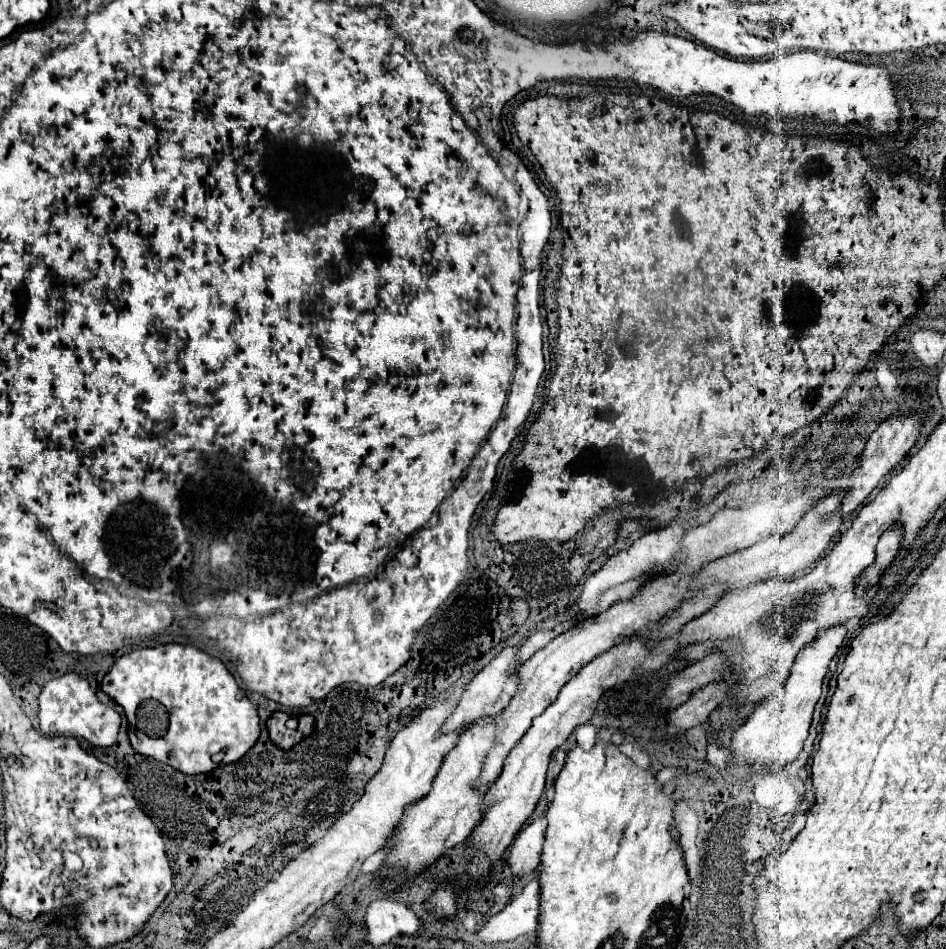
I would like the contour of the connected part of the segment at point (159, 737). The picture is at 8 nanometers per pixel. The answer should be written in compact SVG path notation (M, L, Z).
M164 644L134 650L116 660L116 664L104 676L102 690L124 708L132 748L142 756L170 764L182 774L212 772L218 766L212 756L220 752L224 754L222 764L236 762L254 746L260 736L258 712L246 694L238 688L234 676L218 658L212 658L194 646Z

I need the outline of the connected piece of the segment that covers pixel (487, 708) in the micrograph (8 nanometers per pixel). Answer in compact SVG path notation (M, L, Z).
M518 646L514 648L504 648L488 666L484 666L474 678L472 682L466 686L466 690L462 692L456 710L452 712L452 716L448 716L448 722L444 722L444 728L440 732L456 732L456 730L464 730L472 724L476 724L478 720L486 720L486 718L496 718L506 704L510 702L510 698L516 692L516 684L518 684L518 674L504 674L510 666L510 662L514 660L514 654L518 652Z

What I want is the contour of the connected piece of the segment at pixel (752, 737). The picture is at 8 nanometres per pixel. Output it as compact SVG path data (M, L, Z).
M836 626L830 630L822 630L818 640L810 646L806 646L792 666L792 674L784 688L784 698L776 706L756 706L750 718L734 730L732 734L732 754L734 762L738 766L756 766L760 770L764 768L776 768L774 766L774 750L780 748L780 768L794 762L804 746L804 740L808 738L808 728L812 722L814 706L820 698L820 686L828 672L828 664L842 646L842 640L846 636L846 626Z

